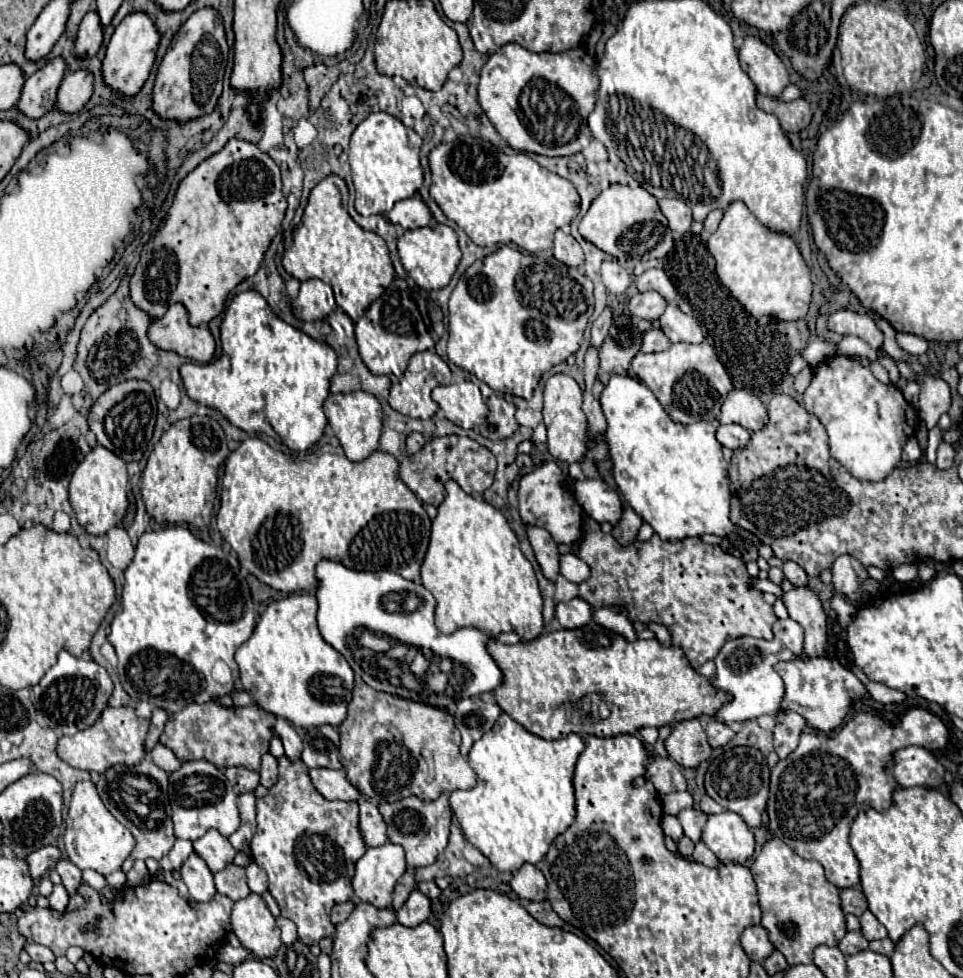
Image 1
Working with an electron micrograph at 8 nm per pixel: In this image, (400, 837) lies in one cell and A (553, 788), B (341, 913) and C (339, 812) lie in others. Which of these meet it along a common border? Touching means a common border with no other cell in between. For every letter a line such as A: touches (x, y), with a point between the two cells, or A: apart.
A: touches (449, 804)
B: apart
C: apart

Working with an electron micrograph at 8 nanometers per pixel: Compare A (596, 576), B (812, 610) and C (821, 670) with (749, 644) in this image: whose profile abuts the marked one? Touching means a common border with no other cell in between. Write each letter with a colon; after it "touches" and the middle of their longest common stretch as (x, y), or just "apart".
A: touches (748, 636)
B: touches (803, 631)
C: touches (782, 678)

